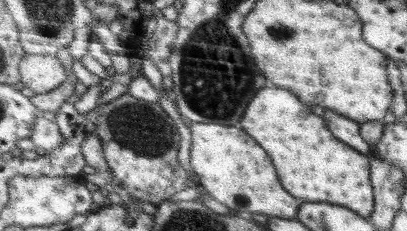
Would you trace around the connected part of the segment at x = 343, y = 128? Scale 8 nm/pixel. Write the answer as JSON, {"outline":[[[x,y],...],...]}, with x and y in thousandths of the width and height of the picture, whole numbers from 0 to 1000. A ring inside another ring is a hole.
{"outline":[[[803,476],[803,528],[813,528],[813,563],[823,563],[828,597],[838,597],[843,615],[853,615],[892,667],[921,667],[916,623],[892,597],[889,532],[882,524]]]}

